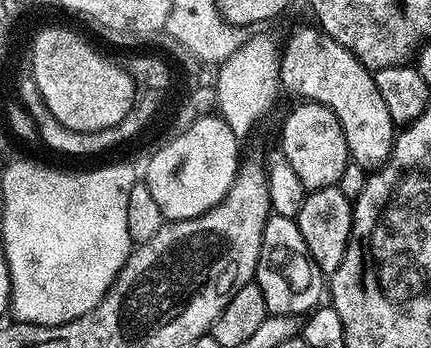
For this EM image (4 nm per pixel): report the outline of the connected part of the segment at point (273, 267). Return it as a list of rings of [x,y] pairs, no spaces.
[[[272,214],[265,222],[265,234],[261,234],[261,254],[257,258],[253,281],[261,286],[265,306],[272,316],[306,317],[325,296],[325,274],[313,262],[305,238],[301,238],[298,219],[290,220]]]

